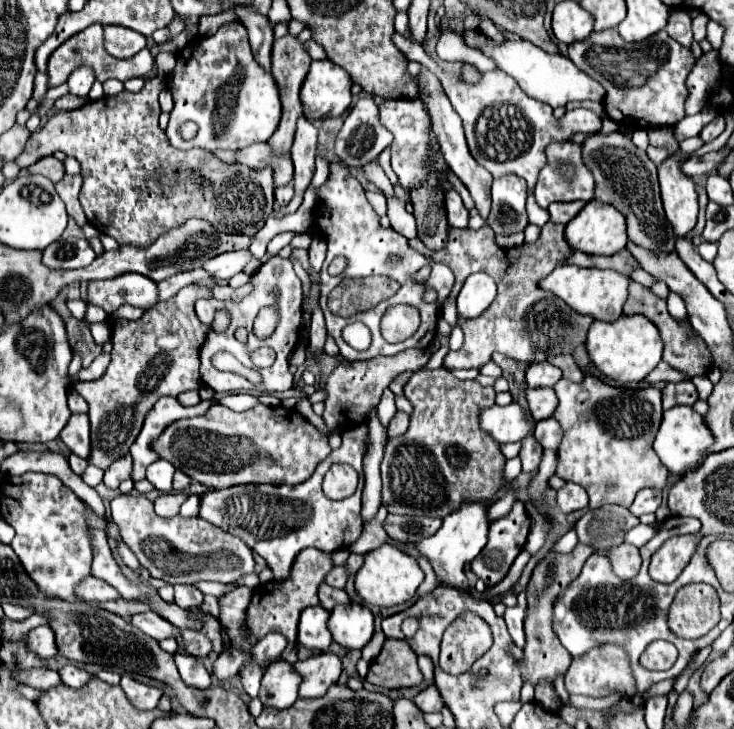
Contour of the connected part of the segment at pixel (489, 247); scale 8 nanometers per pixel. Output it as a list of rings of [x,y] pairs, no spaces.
[[[548,222],[542,228],[540,238],[534,244],[522,244],[518,248],[504,250],[496,246],[494,232],[490,226],[482,226],[480,230],[450,230],[448,246],[438,252],[428,252],[428,248],[418,238],[409,240],[410,246],[418,248],[422,254],[432,260],[444,262],[456,276],[456,284],[450,296],[458,296],[466,276],[472,272],[486,272],[498,284],[496,300],[484,310],[478,318],[460,322],[464,330],[464,344],[456,352],[448,352],[444,358],[444,366],[454,368],[482,368],[490,362],[492,352],[502,352],[520,362],[544,362],[548,356],[556,354],[572,354],[580,344],[586,342],[586,322],[584,318],[572,310],[560,298],[554,298],[550,292],[540,288],[540,282],[560,264],[564,254],[570,252],[570,246],[564,238],[564,226]]]

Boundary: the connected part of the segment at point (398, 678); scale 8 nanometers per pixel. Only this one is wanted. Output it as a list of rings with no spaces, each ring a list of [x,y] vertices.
[[[386,638],[382,654],[372,662],[372,668],[366,682],[386,688],[386,690],[400,690],[420,686],[422,672],[416,664],[416,654],[408,648],[406,640]]]

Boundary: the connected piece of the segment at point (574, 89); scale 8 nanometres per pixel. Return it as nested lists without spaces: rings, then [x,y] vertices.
[[[466,30],[464,32],[464,42],[474,48],[480,50],[486,58],[494,60],[496,66],[500,70],[504,70],[506,74],[510,74],[526,94],[530,94],[532,98],[550,104],[552,108],[558,106],[566,106],[572,100],[604,100],[604,88],[594,82],[588,74],[584,74],[582,70],[578,70],[570,58],[560,56],[560,54],[548,54],[542,48],[534,46],[528,40],[504,40],[504,42],[492,42],[490,38],[486,38],[480,30]]]

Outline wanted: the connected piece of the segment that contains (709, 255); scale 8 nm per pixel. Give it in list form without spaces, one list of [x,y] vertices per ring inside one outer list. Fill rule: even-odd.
[[[702,240],[702,244],[700,244],[696,250],[698,250],[698,254],[700,254],[702,258],[706,258],[708,262],[712,262],[714,256],[716,256],[718,244],[716,244],[716,242],[706,242],[706,240]]]

